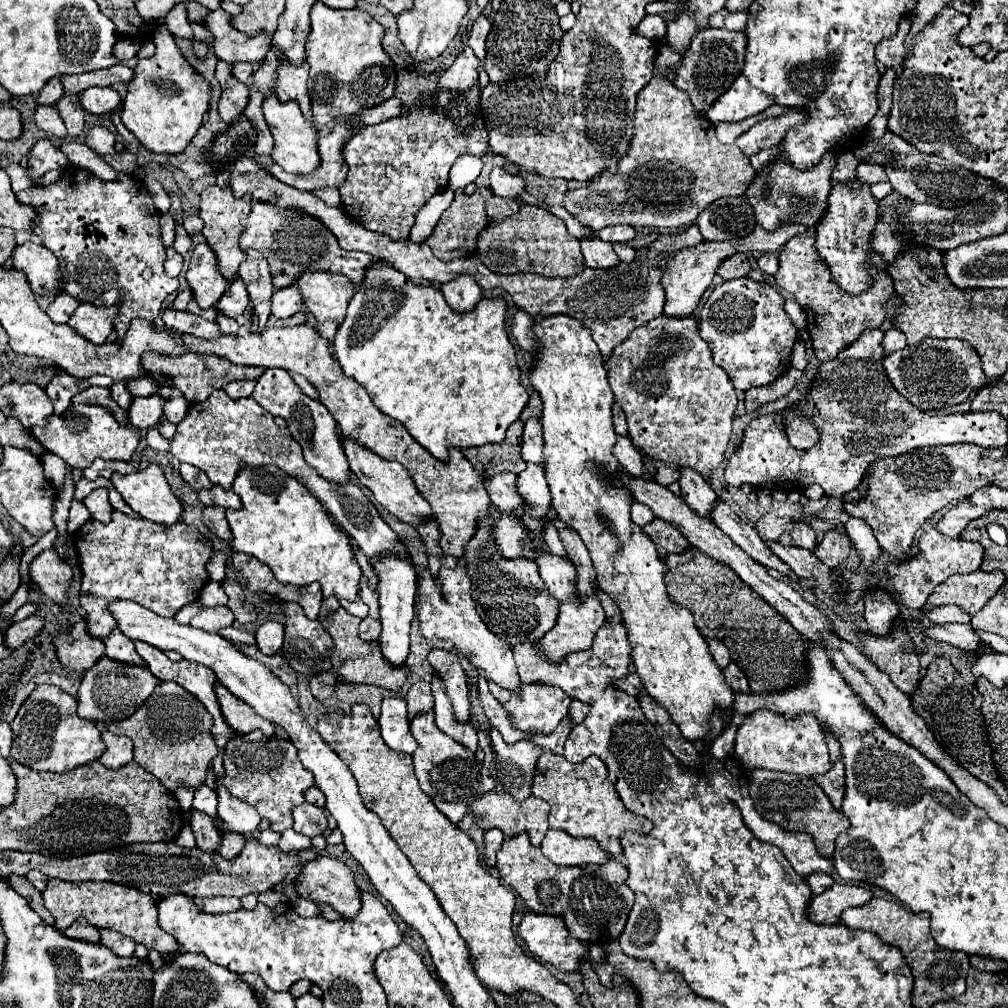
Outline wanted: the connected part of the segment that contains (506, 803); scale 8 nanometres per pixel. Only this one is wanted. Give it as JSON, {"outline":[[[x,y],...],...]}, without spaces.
{"outline":[[[486,792],[482,798],[474,800],[474,804],[470,804],[470,812],[474,816],[474,822],[482,830],[498,828],[504,832],[506,838],[514,838],[514,836],[526,832],[530,838],[530,844],[534,844],[534,846],[540,846],[540,842],[548,830],[548,810],[550,808],[544,800],[530,796],[524,802],[514,802],[514,798],[510,798],[506,792]]]}

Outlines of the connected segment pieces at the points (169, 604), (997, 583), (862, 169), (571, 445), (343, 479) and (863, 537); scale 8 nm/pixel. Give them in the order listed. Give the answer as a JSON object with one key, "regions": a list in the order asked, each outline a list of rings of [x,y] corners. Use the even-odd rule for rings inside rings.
{"regions":[[[[112,512],[110,524],[100,524],[98,520],[88,520],[78,532],[74,532],[74,546],[78,550],[78,564],[82,568],[82,588],[80,588],[80,606],[88,612],[88,628],[92,636],[110,636],[118,628],[116,618],[108,606],[116,600],[132,600],[150,608],[152,612],[172,618],[182,606],[198,600],[202,586],[210,580],[206,564],[214,554],[212,542],[202,540],[204,536],[184,522],[178,522],[170,528],[154,524],[144,518],[130,518],[122,512]]],[[[976,570],[970,574],[954,574],[934,588],[930,598],[926,600],[926,606],[922,606],[922,614],[930,612],[936,606],[956,604],[964,612],[974,616],[1002,588],[1004,580],[1006,576],[1000,570]]],[[[862,162],[856,172],[858,172],[858,180],[860,180],[862,184],[866,184],[866,186],[872,186],[872,184],[876,184],[876,182],[888,182],[886,170],[884,170],[884,168],[878,168],[878,166],[874,166],[874,164]]],[[[552,316],[548,320],[536,318],[534,334],[542,340],[542,352],[538,354],[536,368],[530,374],[530,384],[538,390],[544,402],[544,414],[540,422],[544,428],[544,442],[546,442],[544,470],[552,492],[552,508],[558,512],[558,518],[564,524],[570,524],[570,528],[578,532],[578,536],[582,538],[582,542],[590,552],[600,590],[606,592],[622,610],[622,620],[626,624],[626,630],[630,632],[630,644],[634,644],[632,660],[648,694],[662,708],[666,708],[672,722],[680,728],[686,740],[690,742],[704,740],[710,734],[710,716],[714,716],[718,710],[728,712],[732,708],[734,692],[724,682],[722,670],[714,662],[706,640],[694,626],[694,618],[690,616],[690,610],[674,604],[666,596],[664,592],[666,566],[660,560],[654,544],[650,544],[650,538],[642,532],[640,526],[636,526],[630,520],[630,504],[632,504],[630,492],[618,488],[618,482],[612,480],[612,474],[622,470],[622,466],[612,456],[612,448],[616,444],[616,432],[612,424],[614,394],[610,392],[608,386],[602,354],[598,352],[598,346],[594,344],[590,330],[582,322],[570,316]],[[598,512],[606,512],[606,518],[610,520],[614,532],[610,532],[606,524],[598,520]]],[[[268,368],[258,380],[252,398],[262,404],[264,410],[268,410],[272,416],[282,416],[288,424],[288,430],[292,438],[302,446],[304,460],[328,482],[334,484],[346,484],[350,482],[350,468],[346,454],[342,450],[342,442],[338,438],[338,426],[332,414],[326,410],[324,404],[318,400],[312,400],[300,392],[300,388],[294,384],[290,374],[282,368]]],[[[850,518],[846,522],[846,530],[848,530],[848,536],[852,538],[852,542],[856,544],[858,554],[862,556],[862,564],[860,566],[862,568],[870,568],[874,558],[878,558],[878,554],[880,554],[880,546],[878,546],[872,530],[868,528],[868,524],[864,524],[858,518]]]]}

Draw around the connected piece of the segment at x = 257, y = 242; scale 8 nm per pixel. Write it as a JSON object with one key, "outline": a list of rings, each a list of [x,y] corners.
{"outline":[[[252,204],[252,212],[240,236],[240,248],[242,250],[254,248],[262,252],[262,256],[270,264],[274,288],[290,286],[298,276],[298,272],[308,270],[338,272],[348,276],[354,286],[360,286],[366,276],[366,270],[376,262],[370,254],[348,252],[338,248],[338,242],[334,240],[332,232],[328,228],[322,228],[318,220],[302,216],[302,212],[278,212],[278,208],[270,208],[270,204]]]}

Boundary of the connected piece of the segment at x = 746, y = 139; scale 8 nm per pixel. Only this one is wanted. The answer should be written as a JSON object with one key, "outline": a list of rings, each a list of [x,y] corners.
{"outline":[[[798,110],[784,112],[778,118],[768,118],[768,120],[754,124],[754,128],[744,132],[736,140],[736,144],[744,156],[752,156],[764,148],[772,148],[772,146],[780,144],[784,138],[784,132],[788,132],[788,128],[800,124],[802,120],[806,120],[804,112],[798,112]]]}

